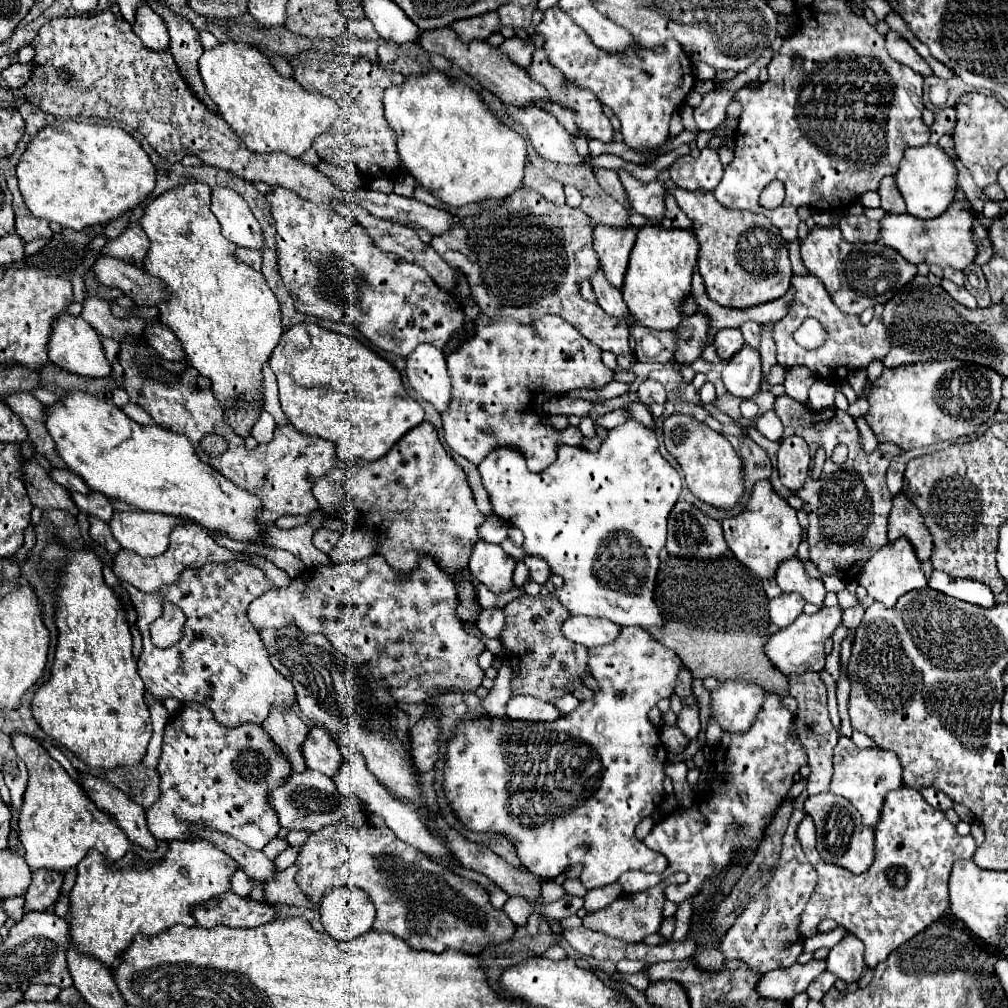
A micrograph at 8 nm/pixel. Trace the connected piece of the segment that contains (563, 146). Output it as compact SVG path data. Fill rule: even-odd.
M503 103L503 111L529 133L533 149L545 159L555 163L583 163L571 145L571 135L553 115L545 113L537 105L521 107Z

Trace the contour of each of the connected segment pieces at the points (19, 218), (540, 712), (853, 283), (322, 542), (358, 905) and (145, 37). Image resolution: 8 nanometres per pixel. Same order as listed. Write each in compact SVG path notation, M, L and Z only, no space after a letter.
M9 177L7 179L7 187L9 191L13 193L13 209L15 209L15 233L25 241L25 243L31 243L35 239L41 239L41 237L53 237L53 231L49 229L49 223L43 221L43 219L37 219L33 217L33 213L29 213L29 209L25 207L23 203L23 197L17 189L17 179L15 177Z
M517 695L507 703L507 717L517 721L555 721L561 713L547 701Z
M837 227L809 231L807 239L801 241L801 257L807 271L825 285L833 303L847 315L861 315L869 307L885 305L895 291L917 275L917 267L907 263L895 249L881 243L849 243Z
M319 529L315 535L313 535L313 545L321 551L321 553L329 553L333 547L335 547L335 543L339 541L339 533L337 531L331 531L331 529Z
M337 887L321 899L321 923L325 931L339 941L355 939L367 933L375 921L375 907L361 889Z
M147 5L139 7L135 13L133 33L143 41L143 45L151 51L167 51L169 47L169 35L163 19L149 9Z

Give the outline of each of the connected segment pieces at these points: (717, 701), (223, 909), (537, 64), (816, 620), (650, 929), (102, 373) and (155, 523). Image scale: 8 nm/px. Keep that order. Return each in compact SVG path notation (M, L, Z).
M723 681L711 691L709 719L717 721L723 731L747 733L751 729L757 711L765 701L765 691L749 681Z
M225 893L219 897L217 907L197 905L193 917L201 927L213 927L219 923L225 923L229 927L257 927L261 923L273 921L275 909L267 903L257 903L235 893Z
M537 49L537 51L533 53L533 61L531 61L531 65L529 65L529 77L533 77L533 81L537 81L539 85L543 85L543 87L547 89L547 93L549 93L549 97L551 97L553 103L557 103L557 105L561 105L561 107L565 107L565 109L575 111L575 123L577 123L579 131L581 131L587 139L597 139L597 141L601 141L601 143L613 143L613 141L615 141L615 139L613 139L613 127L611 127L609 119L605 117L603 105L599 103L599 99L597 99L593 93L583 91L583 89L573 87L571 83L567 83L565 77L563 77L555 67L549 65L549 61L547 61L543 49Z
M823 607L815 615L799 615L793 625L789 625L787 629L781 629L769 637L769 641L765 643L765 655L783 675L821 671L825 667L823 645L835 631L835 627L841 625L841 613L843 613L841 607L831 607L831 609Z
M669 877L667 881L641 891L641 893L633 893L633 895L621 895L617 901L613 901L611 905L607 905L605 909L599 909L595 913L587 913L583 917L583 925L587 929L605 933L609 937L621 939L621 941L629 941L629 943L643 943L643 939L651 933L657 933L661 929L661 921L663 921L663 905L665 905L665 887L669 883L677 883L673 877Z
M61 313L57 321L53 321L53 335L49 337L49 361L59 365L61 369L85 377L107 377L111 373L111 363L105 359L101 337L97 331L83 319L73 317L69 313Z
M115 511L109 527L123 549L143 557L155 557L167 551L173 525L179 523L193 521L151 511Z

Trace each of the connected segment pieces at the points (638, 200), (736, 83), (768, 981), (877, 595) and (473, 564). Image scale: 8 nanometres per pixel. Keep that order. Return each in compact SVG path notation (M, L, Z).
M619 171L619 179L627 191L631 211L645 215L655 225L659 225L665 213L665 185L661 181L641 183L627 171Z
M766 47L759 59L745 71L737 73L733 79L729 81L721 81L715 83L715 89L709 91L701 105L695 109L695 123L701 131L711 131L715 127L719 127L725 121L725 109L729 105L729 101L733 99L733 93L737 93L737 89L743 89L747 85L751 85L757 77L759 77L759 69L766 67L774 53L771 47Z
M809 961L807 965L791 965L765 973L757 983L757 995L763 999L791 1001L797 993L805 993L811 981L825 971L825 961Z
M903 537L887 543L885 547L881 547L861 569L859 577L857 577L859 585L863 585L867 589L867 595L871 595L875 601L883 603L885 607L893 607L897 603L897 599L913 589L923 589L927 585L927 579L921 571L921 563L911 547L909 541L905 541Z
M477 541L473 545L469 569L493 593L503 593L513 587L511 577L513 577L513 569L515 569L515 559L509 557L501 549L501 545Z

